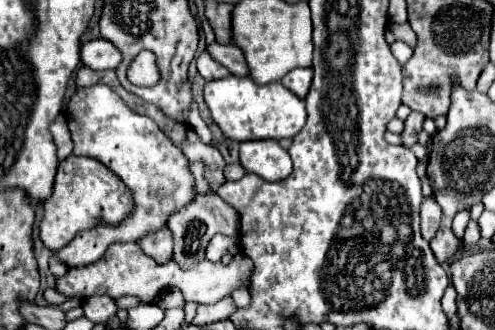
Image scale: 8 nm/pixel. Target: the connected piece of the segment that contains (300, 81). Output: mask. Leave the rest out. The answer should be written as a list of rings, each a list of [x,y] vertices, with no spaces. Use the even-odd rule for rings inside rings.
[[[295,68],[289,74],[285,74],[281,78],[281,84],[285,88],[289,88],[293,94],[297,94],[299,98],[305,98],[309,86],[311,86],[311,78],[313,78],[313,70],[311,68]]]

